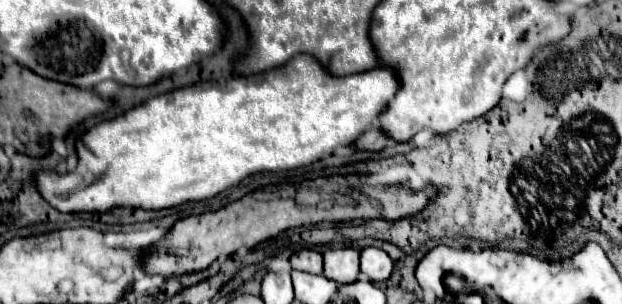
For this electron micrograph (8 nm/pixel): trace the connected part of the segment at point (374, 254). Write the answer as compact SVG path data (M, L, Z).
M366 247L360 253L360 271L370 279L370 281L386 281L394 269L392 259L388 253L376 247Z

